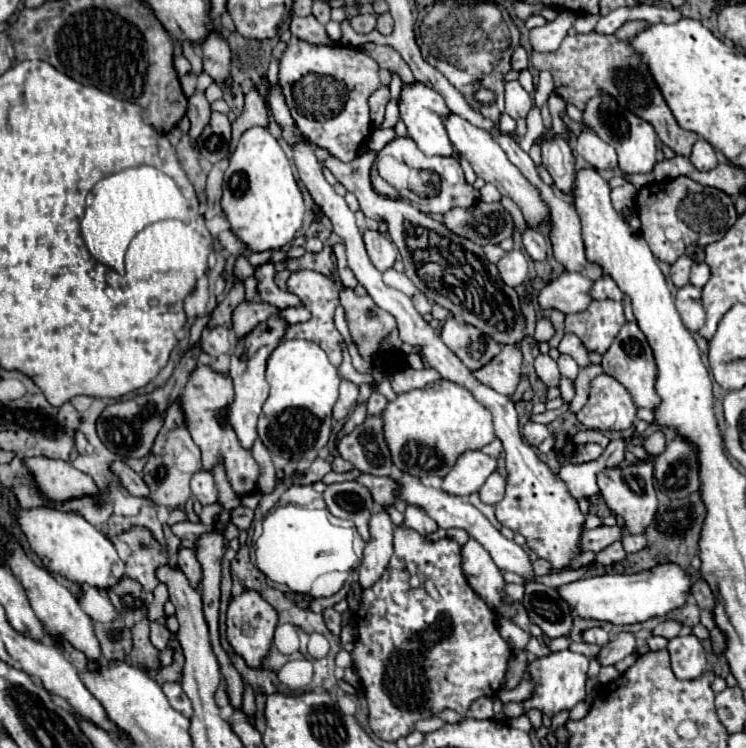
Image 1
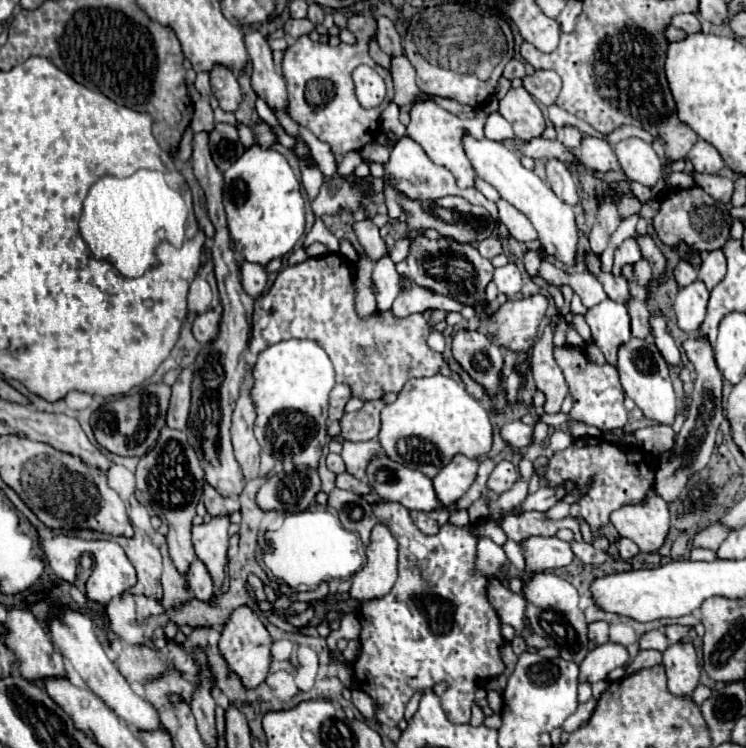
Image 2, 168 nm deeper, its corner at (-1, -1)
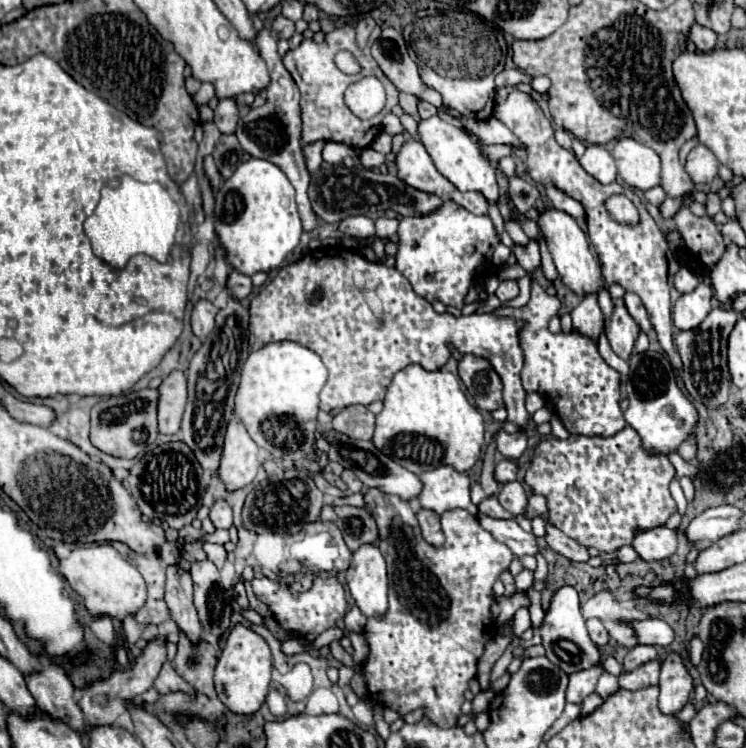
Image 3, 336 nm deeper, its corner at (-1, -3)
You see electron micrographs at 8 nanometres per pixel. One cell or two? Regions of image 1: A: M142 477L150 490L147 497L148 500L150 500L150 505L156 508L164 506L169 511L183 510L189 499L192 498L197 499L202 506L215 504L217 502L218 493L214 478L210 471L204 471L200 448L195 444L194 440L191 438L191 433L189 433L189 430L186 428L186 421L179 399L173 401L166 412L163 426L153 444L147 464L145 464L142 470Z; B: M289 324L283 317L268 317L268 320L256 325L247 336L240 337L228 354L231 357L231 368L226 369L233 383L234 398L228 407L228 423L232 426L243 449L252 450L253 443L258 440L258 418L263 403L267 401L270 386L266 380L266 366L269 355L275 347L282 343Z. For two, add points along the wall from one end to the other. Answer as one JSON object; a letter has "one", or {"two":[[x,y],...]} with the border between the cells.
{"A":{"two":[[203,471],[198,471],[189,481],[193,497]]},"B":"one"}

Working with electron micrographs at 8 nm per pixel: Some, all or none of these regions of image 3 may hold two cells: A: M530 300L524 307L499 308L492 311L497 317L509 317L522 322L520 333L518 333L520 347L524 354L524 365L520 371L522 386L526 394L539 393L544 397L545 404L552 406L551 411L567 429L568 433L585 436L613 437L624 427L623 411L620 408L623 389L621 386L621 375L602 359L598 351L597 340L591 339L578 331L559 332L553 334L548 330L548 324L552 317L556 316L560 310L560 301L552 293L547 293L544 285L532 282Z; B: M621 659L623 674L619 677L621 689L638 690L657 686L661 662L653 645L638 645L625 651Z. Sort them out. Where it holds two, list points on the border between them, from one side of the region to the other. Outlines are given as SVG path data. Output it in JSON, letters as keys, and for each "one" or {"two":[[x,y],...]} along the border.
{"A":"one","B":{"two":[[656,659],[648,660],[630,672],[623,672]]}}

